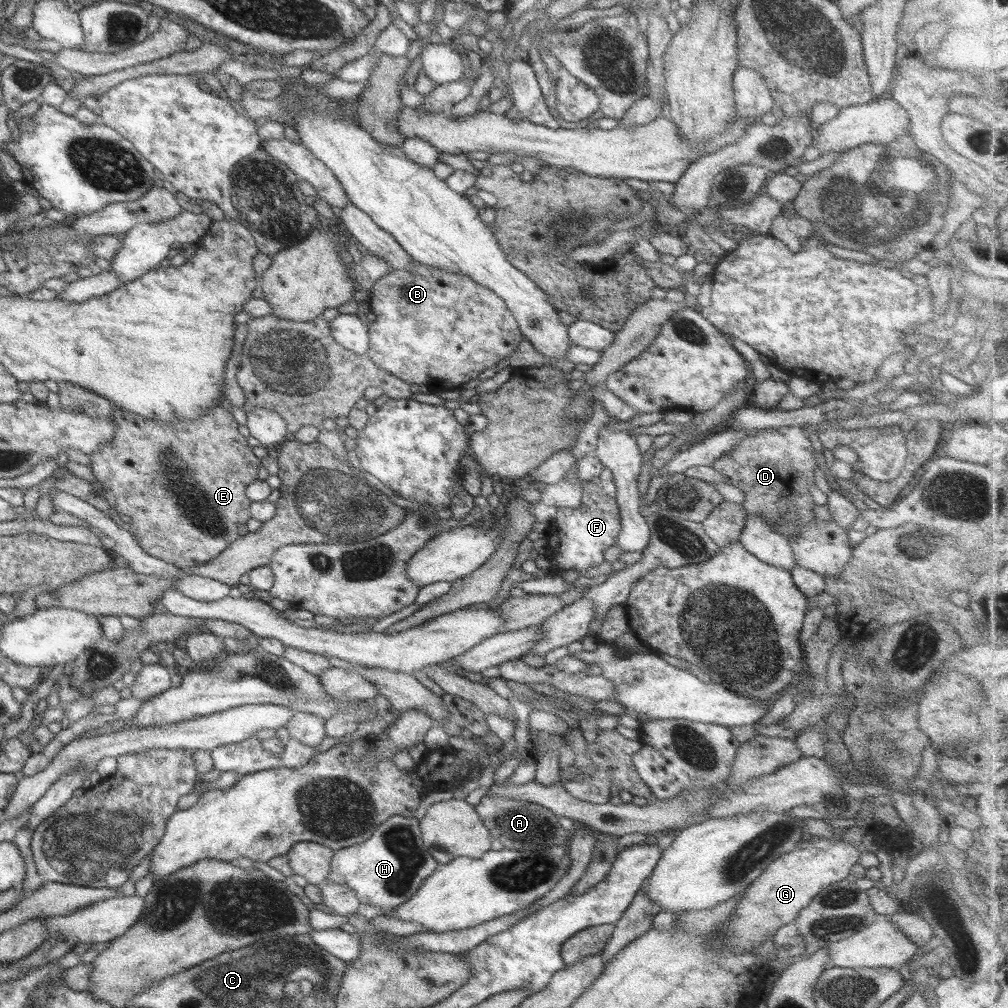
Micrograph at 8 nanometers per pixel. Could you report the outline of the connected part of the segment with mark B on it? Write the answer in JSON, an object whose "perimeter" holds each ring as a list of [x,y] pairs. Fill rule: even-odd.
{"perimeter":[[[412,261],[410,272],[391,269],[378,278],[369,290],[369,310],[375,315],[375,320],[367,324],[366,356],[381,371],[407,385],[423,384],[430,391],[461,388],[499,360],[509,357],[522,339],[505,303],[490,290],[459,273],[427,268]]]}

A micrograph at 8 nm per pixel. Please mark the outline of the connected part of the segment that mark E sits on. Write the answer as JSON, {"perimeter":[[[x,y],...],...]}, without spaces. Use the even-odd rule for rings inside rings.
{"perimeter":[[[219,405],[201,413],[201,417],[195,421],[175,421],[175,423],[157,423],[139,419],[136,415],[129,412],[119,411],[112,416],[113,423],[116,424],[110,444],[104,444],[97,452],[89,456],[86,464],[101,485],[102,497],[119,514],[129,516],[131,521],[127,525],[128,531],[132,534],[135,542],[149,555],[167,564],[175,566],[177,569],[187,570],[192,566],[203,564],[212,560],[224,548],[227,548],[234,540],[248,533],[246,522],[250,519],[249,505],[250,500],[245,496],[245,488],[257,479],[257,472],[260,468],[260,460],[251,453],[251,447],[245,443],[245,437],[237,431],[237,425],[232,415]]]}

